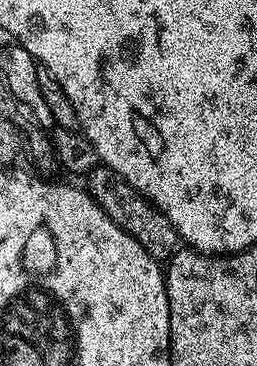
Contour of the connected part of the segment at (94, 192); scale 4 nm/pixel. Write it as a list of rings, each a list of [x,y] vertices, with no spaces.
[[[104,165],[94,167],[87,176],[87,182],[89,182],[87,184],[89,196],[97,202],[99,209],[103,209],[103,213],[107,213],[107,217],[111,217],[111,221],[115,221],[119,229],[135,237],[135,241],[139,241],[139,245],[147,249],[151,258],[158,261],[168,261],[173,258],[174,251],[179,247],[178,233],[171,225],[171,221],[167,221],[165,214],[151,200],[143,197],[131,185],[127,185],[127,181],[123,181],[123,177],[115,173],[115,169]]]

